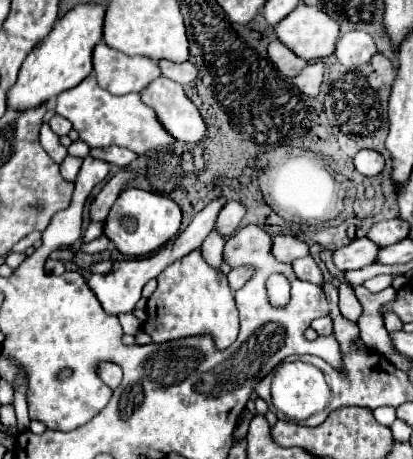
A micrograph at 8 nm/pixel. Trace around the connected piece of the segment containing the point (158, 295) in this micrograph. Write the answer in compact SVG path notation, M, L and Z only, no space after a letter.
M199 249L165 267L157 281L159 285L147 301L147 321L143 325L143 331L149 333L155 343L211 333L219 349L225 349L237 339L239 317L233 291L229 289L227 277L209 267Z

